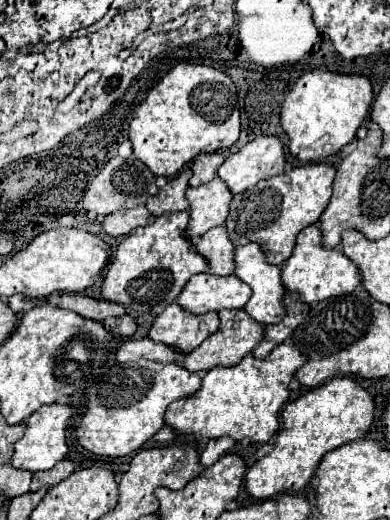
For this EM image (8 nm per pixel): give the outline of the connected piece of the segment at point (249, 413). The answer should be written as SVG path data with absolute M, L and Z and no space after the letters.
M280 343L264 359L246 355L236 367L214 367L202 377L200 389L186 399L174 401L164 415L168 427L178 435L196 435L198 439L232 437L236 443L250 439L266 443L278 431L278 415L288 401L288 385L294 371L304 365L304 357L290 343Z

